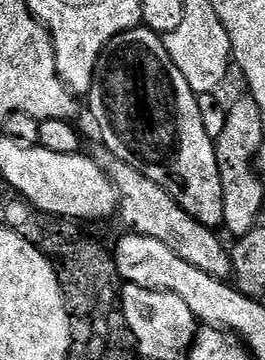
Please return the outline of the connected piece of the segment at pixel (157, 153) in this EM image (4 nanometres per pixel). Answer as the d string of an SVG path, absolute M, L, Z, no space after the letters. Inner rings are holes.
M138 28L115 36L105 45L93 73L93 83L87 95L93 122L101 133L100 145L110 150L123 164L143 172L147 180L155 180L199 224L217 228L225 221L223 216L223 184L217 163L215 140L203 128L198 95L183 80L183 72L175 68L165 50L162 35L153 30Z

